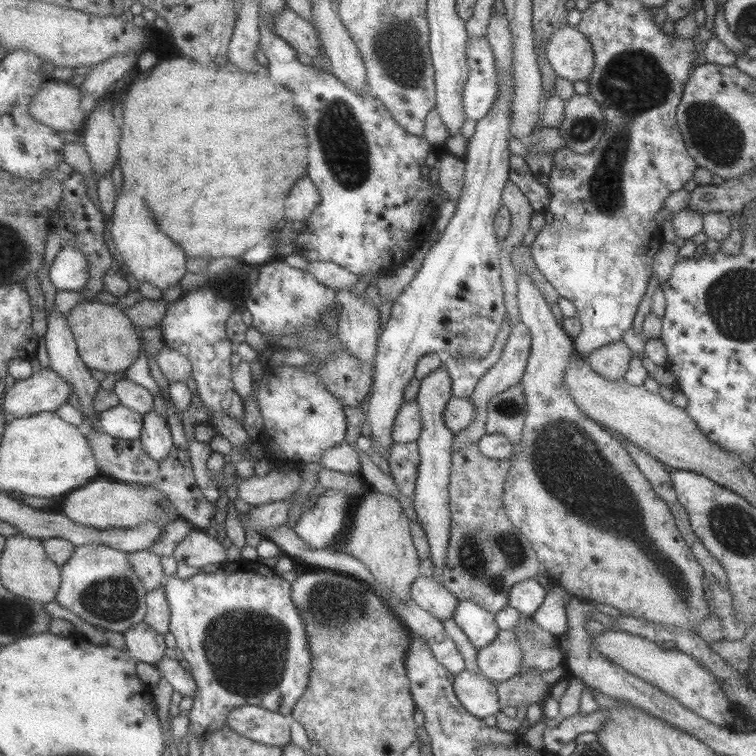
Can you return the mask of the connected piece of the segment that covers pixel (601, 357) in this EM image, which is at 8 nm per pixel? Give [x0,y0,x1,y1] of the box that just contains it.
[584,341,632,380]

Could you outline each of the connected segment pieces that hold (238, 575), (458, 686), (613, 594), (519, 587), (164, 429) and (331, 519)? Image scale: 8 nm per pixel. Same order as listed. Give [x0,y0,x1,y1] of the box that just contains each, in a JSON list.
[[160,558,311,744],[452,669,500,719],[503,274,709,634],[508,578,546,617],[138,409,174,462],[293,489,350,549]]

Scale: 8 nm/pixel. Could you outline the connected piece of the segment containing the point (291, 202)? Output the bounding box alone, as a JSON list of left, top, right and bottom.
[285,176,318,222]

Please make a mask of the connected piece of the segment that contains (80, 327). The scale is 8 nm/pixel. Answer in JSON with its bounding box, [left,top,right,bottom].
[66,301,141,373]

